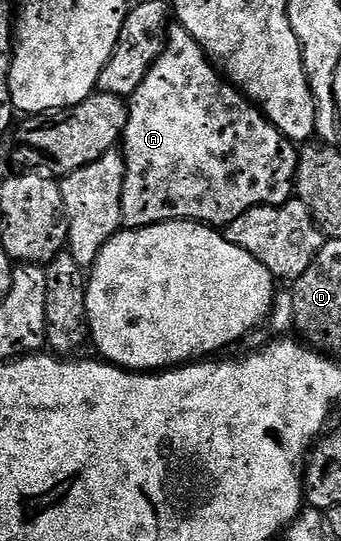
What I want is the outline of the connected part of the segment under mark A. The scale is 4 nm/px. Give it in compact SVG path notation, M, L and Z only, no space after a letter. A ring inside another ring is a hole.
M178 25L167 28L167 44L157 57L157 61L145 73L145 81L137 85L137 89L129 96L129 110L127 112L127 124L123 130L121 140L121 154L127 172L125 173L125 185L121 197L121 209L123 221L128 228L152 227L154 223L177 223L180 221L194 221L216 229L226 228L228 223L233 223L237 217L253 209L254 207L280 207L295 195L295 174L299 164L300 148L290 139L279 132L273 124L264 117L262 110L252 103L238 87L232 87L230 82L217 70L214 63L203 52L203 46Z

